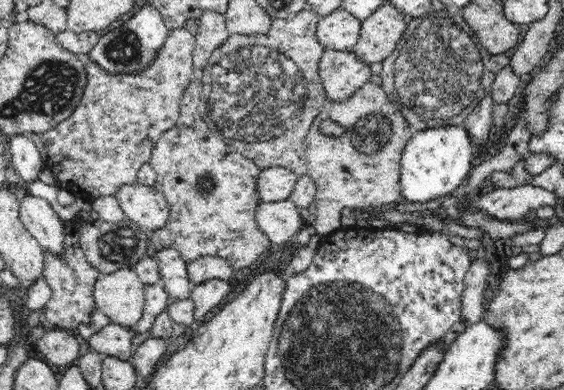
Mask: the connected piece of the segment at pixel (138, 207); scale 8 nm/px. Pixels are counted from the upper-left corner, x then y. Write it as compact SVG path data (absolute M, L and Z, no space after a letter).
M139 182L124 185L115 197L127 218L150 232L164 228L169 221L168 201L155 186L145 186Z

